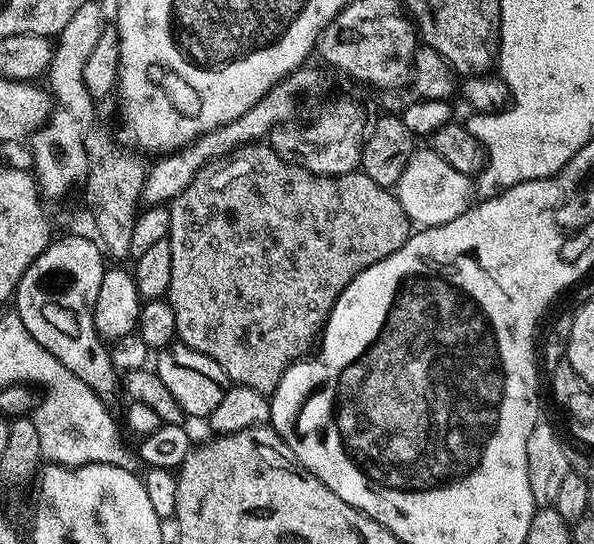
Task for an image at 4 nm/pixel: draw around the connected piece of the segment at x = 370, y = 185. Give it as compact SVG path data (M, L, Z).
M265 141L247 143L229 152L224 159L207 164L191 181L191 185L187 185L187 189L183 189L183 193L176 195L168 204L168 208L171 213L168 237L171 245L171 285L167 298L175 310L178 340L215 360L227 372L230 382L256 389L268 396L278 387L290 365L303 359L312 345L314 348L315 340L343 289L351 285L356 275L400 249L411 234L409 218L403 205L399 205L396 194L388 187L375 185L375 181L371 181L364 171L358 169L345 175L316 175L297 161L281 159Z

